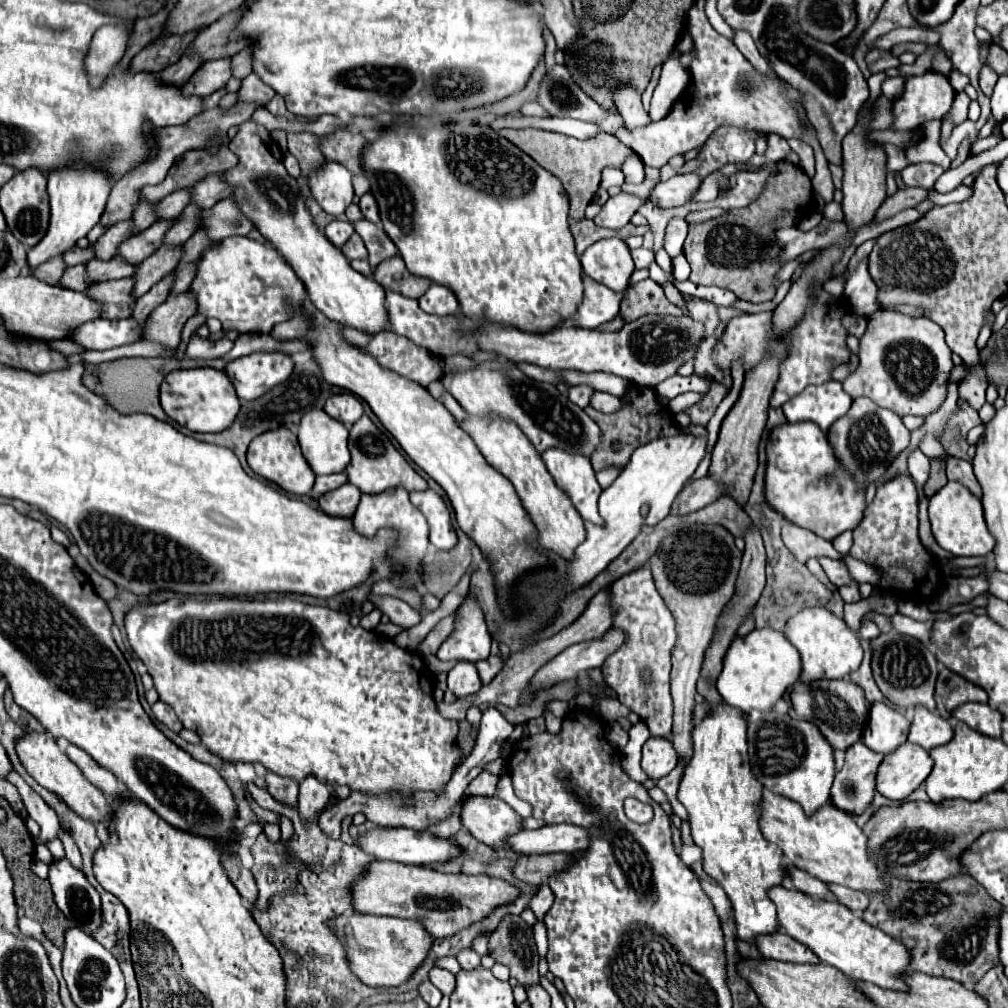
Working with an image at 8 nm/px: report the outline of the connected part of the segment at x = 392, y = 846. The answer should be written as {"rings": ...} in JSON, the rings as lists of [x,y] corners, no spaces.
{"rings":[[[376,827],[368,833],[362,833],[358,837],[358,847],[364,849],[366,853],[382,859],[382,861],[398,861],[398,863],[406,863],[406,865],[430,865],[430,863],[446,863],[452,861],[456,857],[462,855],[462,849],[450,841],[450,839],[442,839],[442,837],[434,837],[428,831],[414,831],[414,829],[384,829],[384,827]]]}

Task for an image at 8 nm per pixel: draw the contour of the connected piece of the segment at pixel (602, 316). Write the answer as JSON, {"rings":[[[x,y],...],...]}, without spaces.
{"rings":[[[584,277],[584,301],[578,307],[578,317],[568,319],[566,325],[596,329],[618,315],[622,295],[624,293],[614,293],[600,283],[594,283],[590,277]]]}

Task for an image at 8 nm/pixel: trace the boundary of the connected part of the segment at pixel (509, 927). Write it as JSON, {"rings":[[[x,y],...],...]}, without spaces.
{"rings":[[[506,917],[490,935],[488,951],[496,963],[510,969],[510,977],[514,977],[518,985],[524,989],[538,985],[538,951],[532,929],[522,917]]]}

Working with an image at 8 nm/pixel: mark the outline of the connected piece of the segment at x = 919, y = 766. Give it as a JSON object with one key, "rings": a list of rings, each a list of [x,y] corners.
{"rings":[[[904,743],[896,751],[888,753],[880,763],[876,789],[892,801],[904,801],[924,783],[930,771],[932,759],[928,751],[914,743]]]}

